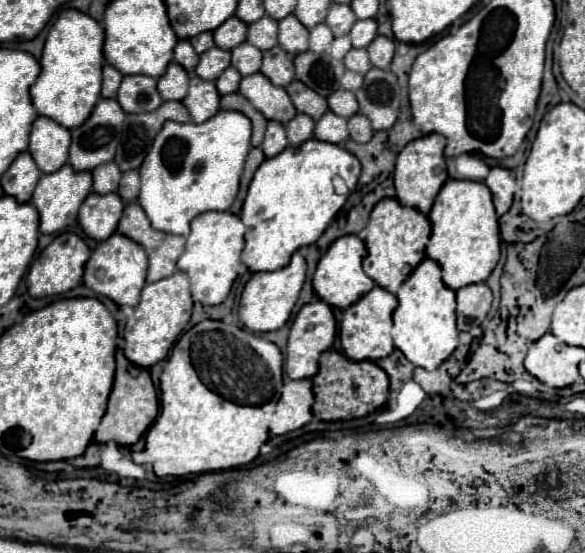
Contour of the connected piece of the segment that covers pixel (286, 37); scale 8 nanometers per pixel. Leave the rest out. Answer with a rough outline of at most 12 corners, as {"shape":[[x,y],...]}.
{"shape":[[296,16],[280,20],[278,44],[296,56],[308,50],[308,28]]}

